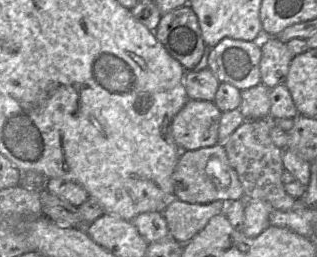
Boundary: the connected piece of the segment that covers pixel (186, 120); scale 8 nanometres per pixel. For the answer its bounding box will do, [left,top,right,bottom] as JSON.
[171,100,222,151]

